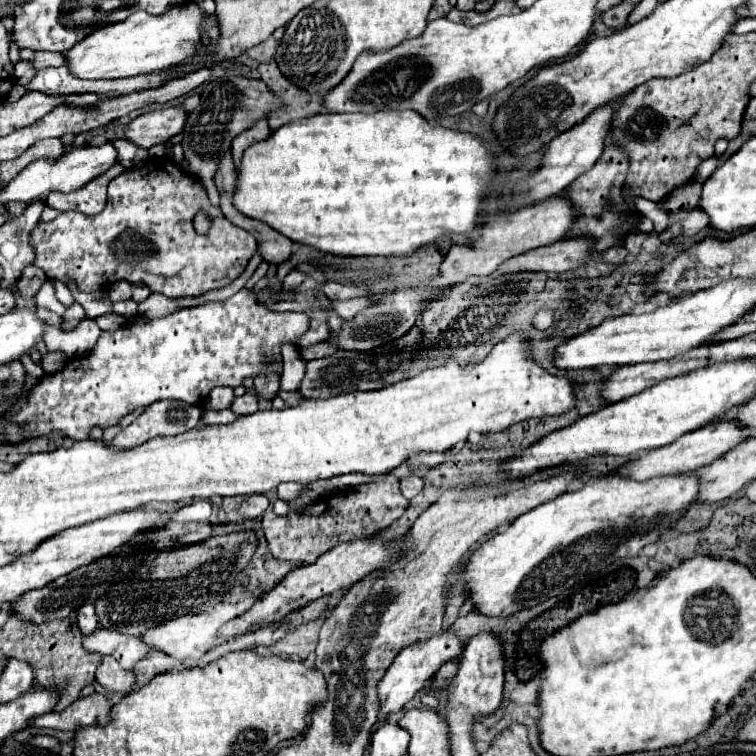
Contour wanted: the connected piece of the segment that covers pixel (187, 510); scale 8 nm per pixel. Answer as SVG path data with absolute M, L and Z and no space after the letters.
M196 502L196 504L190 504L174 512L171 519L180 520L180 522L206 521L208 516L210 516L210 508L206 510L202 502Z

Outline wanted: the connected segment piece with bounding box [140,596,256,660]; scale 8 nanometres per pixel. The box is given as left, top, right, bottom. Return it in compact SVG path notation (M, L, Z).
M246 598L238 604L216 604L210 612L202 612L202 614L186 614L186 616L180 616L180 618L172 618L172 622L164 622L164 626L154 626L152 630L148 630L146 634L142 634L140 638L144 642L148 642L148 646L152 646L152 650L156 652L164 652L172 658L178 658L178 660L188 660L188 658L200 658L204 656L210 648L216 648L222 644L222 640L216 636L218 628L226 622L230 622L232 618L244 614L252 602L256 598Z

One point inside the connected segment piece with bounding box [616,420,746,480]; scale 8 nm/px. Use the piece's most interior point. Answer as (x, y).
(695, 450)

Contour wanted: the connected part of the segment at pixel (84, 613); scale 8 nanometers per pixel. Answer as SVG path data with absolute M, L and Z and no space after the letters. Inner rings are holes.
M84 604L80 610L78 610L78 626L82 628L84 634L92 634L96 628L98 628L98 618L94 614L94 604Z

